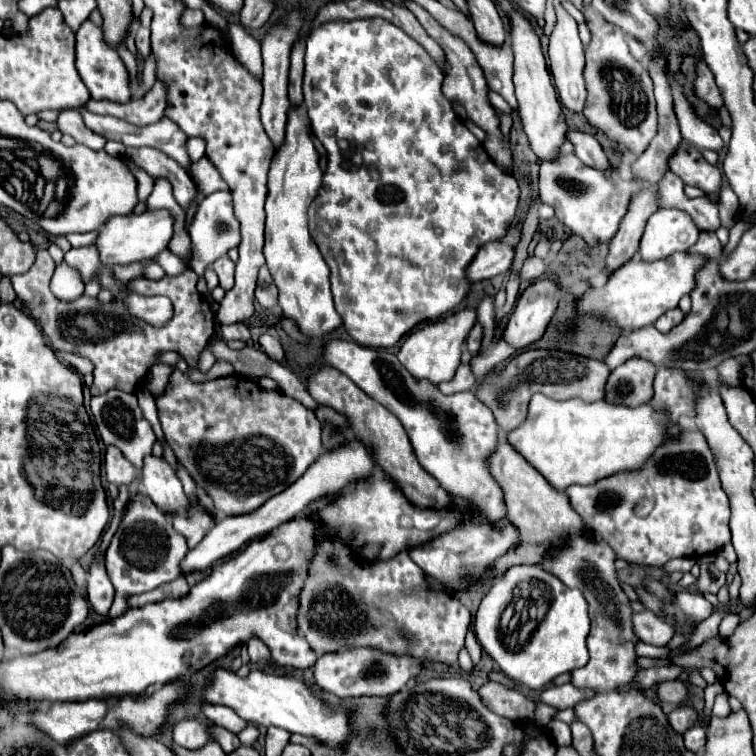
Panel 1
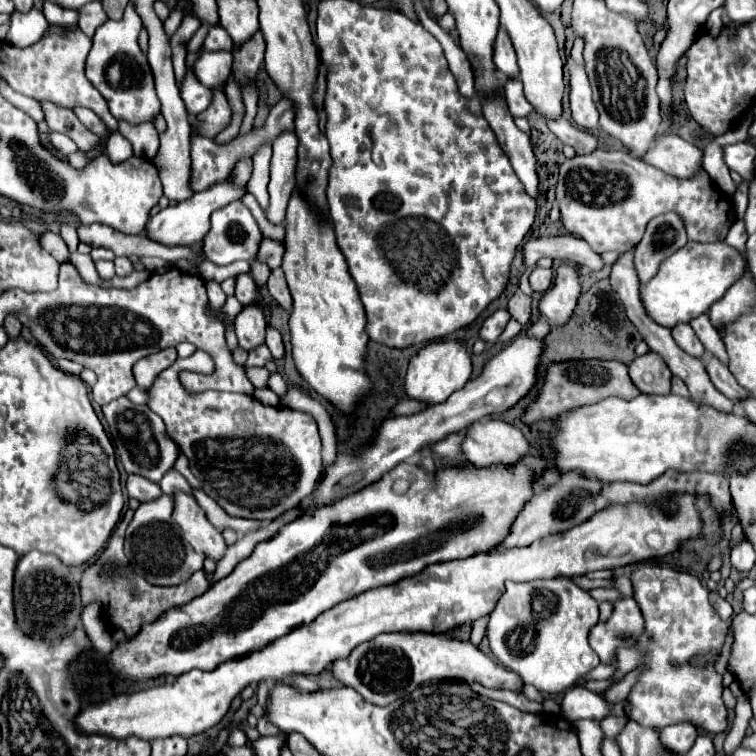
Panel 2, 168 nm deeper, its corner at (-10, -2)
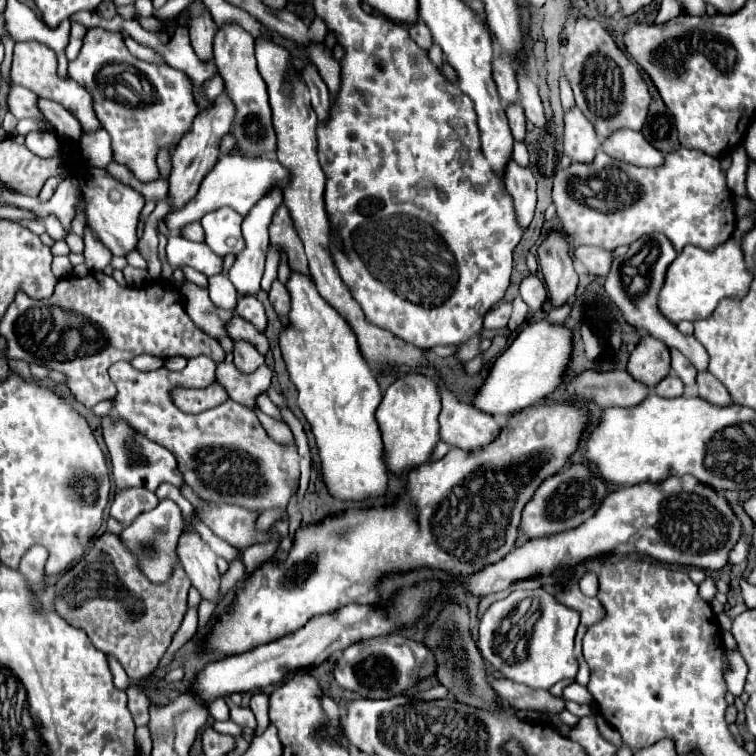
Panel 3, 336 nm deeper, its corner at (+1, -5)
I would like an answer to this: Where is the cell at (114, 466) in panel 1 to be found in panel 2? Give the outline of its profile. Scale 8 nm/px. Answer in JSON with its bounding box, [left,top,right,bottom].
[126,473,162,503]

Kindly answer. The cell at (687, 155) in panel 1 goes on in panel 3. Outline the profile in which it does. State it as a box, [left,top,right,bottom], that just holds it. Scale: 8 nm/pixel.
[603,128,663,168]

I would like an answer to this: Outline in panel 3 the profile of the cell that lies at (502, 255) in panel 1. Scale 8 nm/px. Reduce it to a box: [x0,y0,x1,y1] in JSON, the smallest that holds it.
[575,246,613,276]

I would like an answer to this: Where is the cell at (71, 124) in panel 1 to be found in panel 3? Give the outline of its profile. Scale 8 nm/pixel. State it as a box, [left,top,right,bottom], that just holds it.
[7,86,41,120]

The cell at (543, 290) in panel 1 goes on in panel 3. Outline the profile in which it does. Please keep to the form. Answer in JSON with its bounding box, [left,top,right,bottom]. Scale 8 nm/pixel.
[537,230,577,308]

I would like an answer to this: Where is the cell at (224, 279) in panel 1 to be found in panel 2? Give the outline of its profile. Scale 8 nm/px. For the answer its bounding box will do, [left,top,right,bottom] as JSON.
[234,273,258,303]

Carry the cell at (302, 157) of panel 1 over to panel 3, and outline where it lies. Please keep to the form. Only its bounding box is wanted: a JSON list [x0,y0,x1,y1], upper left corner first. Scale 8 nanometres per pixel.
[279,272,387,502]

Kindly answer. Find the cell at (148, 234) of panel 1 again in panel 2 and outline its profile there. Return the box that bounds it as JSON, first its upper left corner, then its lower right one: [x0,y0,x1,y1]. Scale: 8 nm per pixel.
[146,179,244,247]

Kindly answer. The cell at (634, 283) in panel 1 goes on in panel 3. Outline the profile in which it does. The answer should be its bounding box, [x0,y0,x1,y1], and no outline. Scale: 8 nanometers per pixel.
[659,238,753,324]

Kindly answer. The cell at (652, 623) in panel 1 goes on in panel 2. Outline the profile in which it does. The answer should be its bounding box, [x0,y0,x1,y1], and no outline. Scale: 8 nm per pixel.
[590,597,646,661]

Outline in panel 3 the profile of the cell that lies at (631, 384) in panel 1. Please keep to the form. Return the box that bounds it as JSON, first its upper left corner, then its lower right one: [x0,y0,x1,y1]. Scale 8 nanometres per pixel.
[627,334,671,388]

